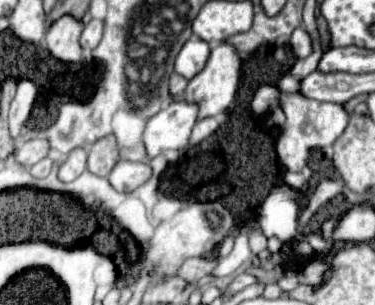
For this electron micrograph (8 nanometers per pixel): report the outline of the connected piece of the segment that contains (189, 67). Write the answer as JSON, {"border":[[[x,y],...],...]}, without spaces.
{"border":[[[192,36],[180,50],[180,54],[176,56],[176,62],[174,62],[174,72],[178,72],[180,76],[184,76],[186,80],[194,78],[206,64],[208,60],[208,54],[210,54],[210,46]]]}

